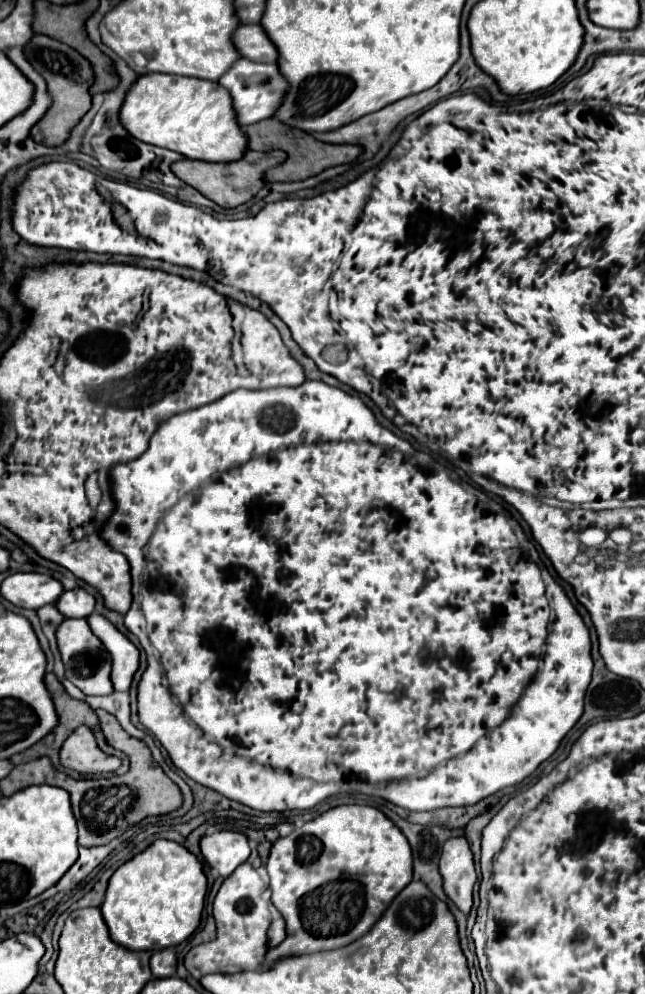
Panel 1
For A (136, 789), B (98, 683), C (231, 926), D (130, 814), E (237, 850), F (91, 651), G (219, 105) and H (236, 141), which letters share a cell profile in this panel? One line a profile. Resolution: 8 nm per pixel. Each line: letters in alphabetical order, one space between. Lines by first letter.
A D
B F
C
E
G H

